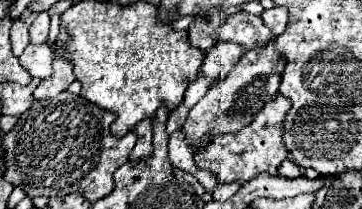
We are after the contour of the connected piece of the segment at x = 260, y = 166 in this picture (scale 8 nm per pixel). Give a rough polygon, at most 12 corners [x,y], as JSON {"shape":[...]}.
{"shape":[[276,93],[236,133],[200,143],[194,159],[220,183],[276,175],[288,157]]}

